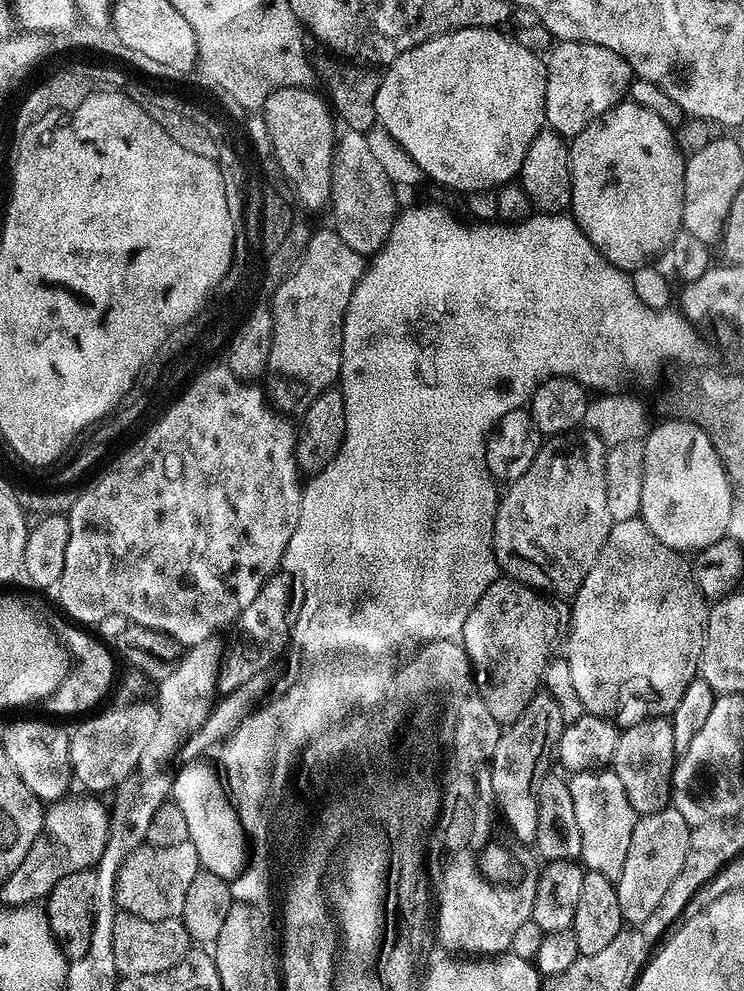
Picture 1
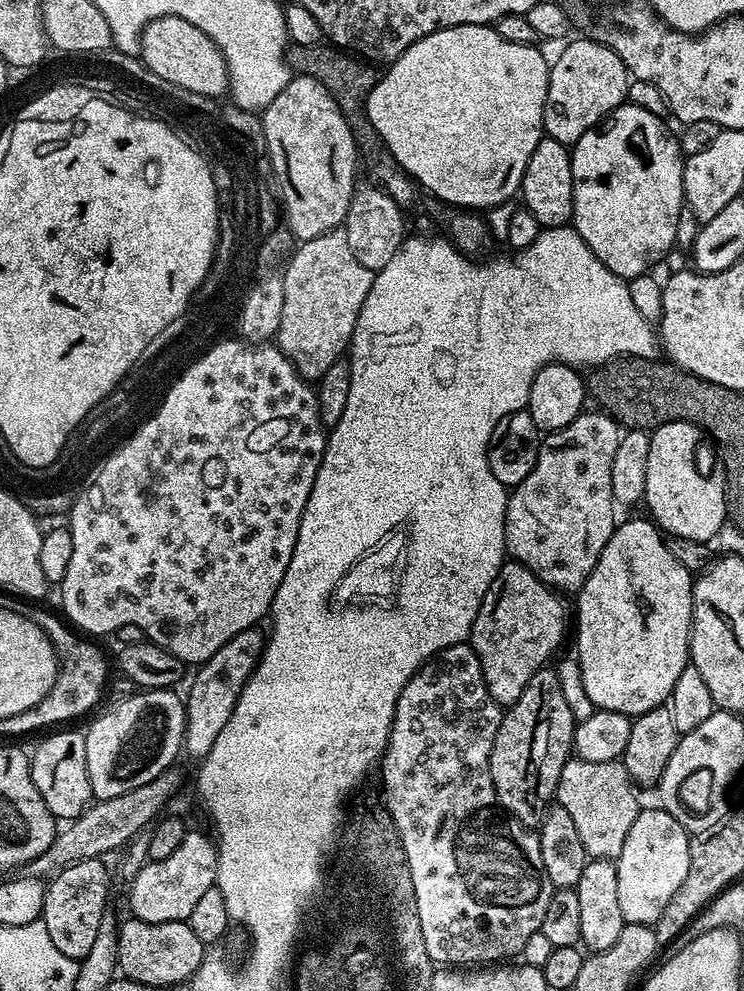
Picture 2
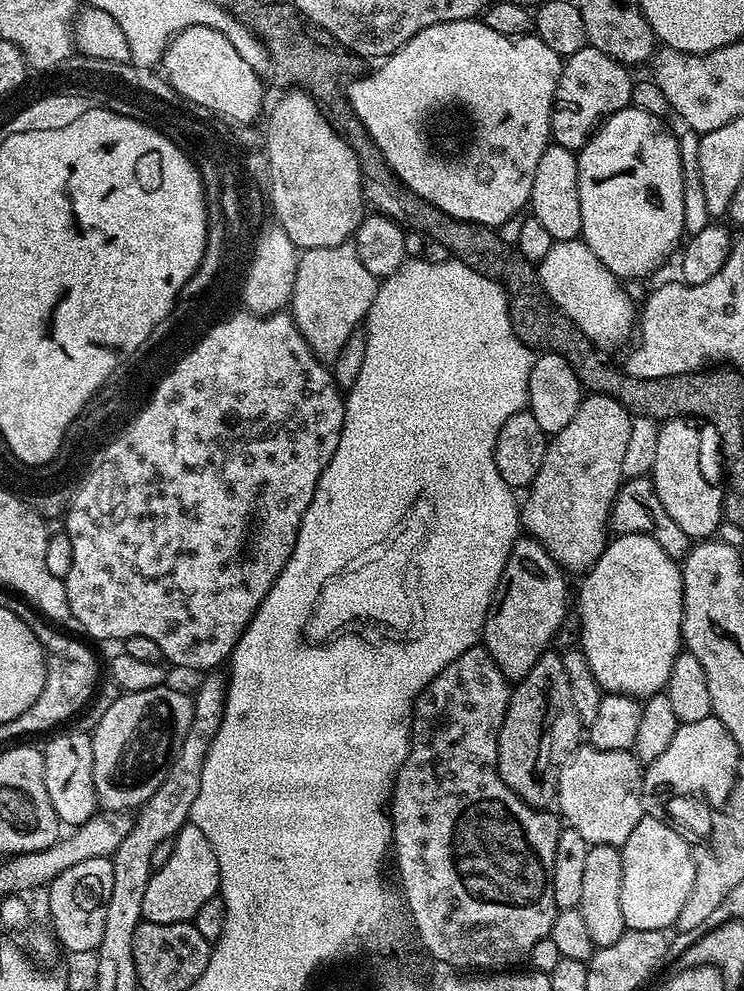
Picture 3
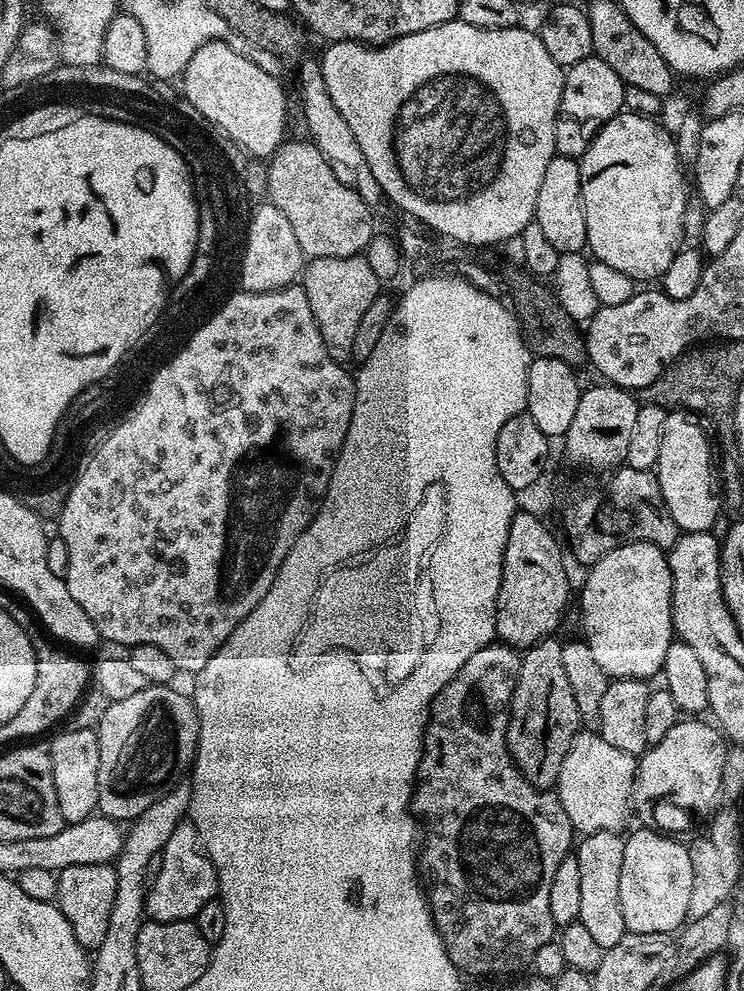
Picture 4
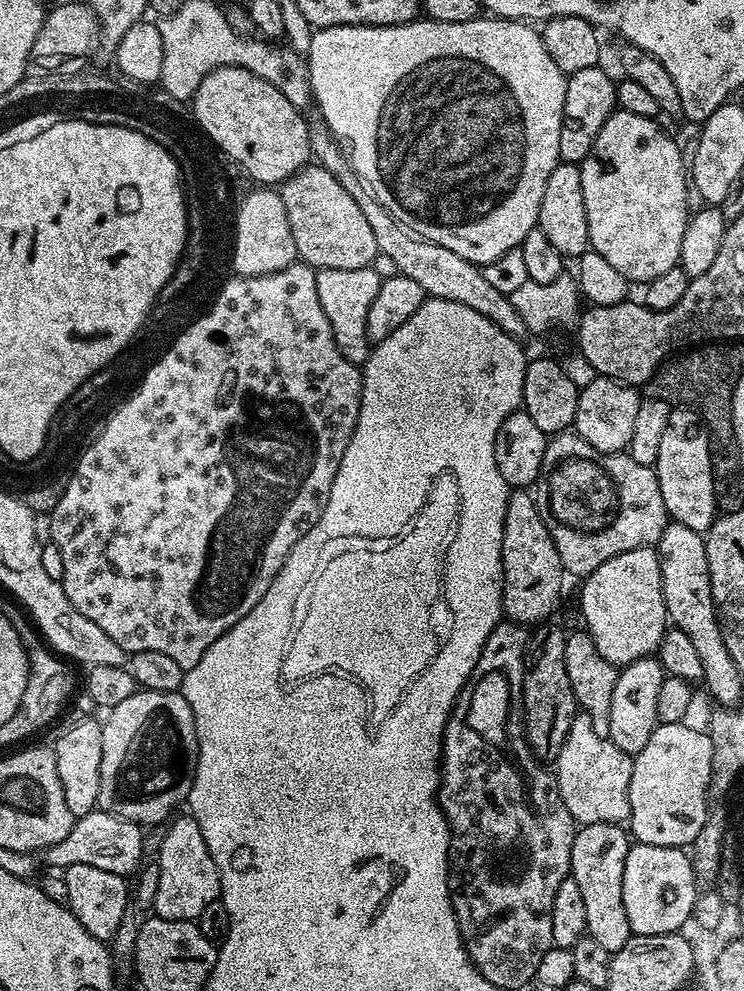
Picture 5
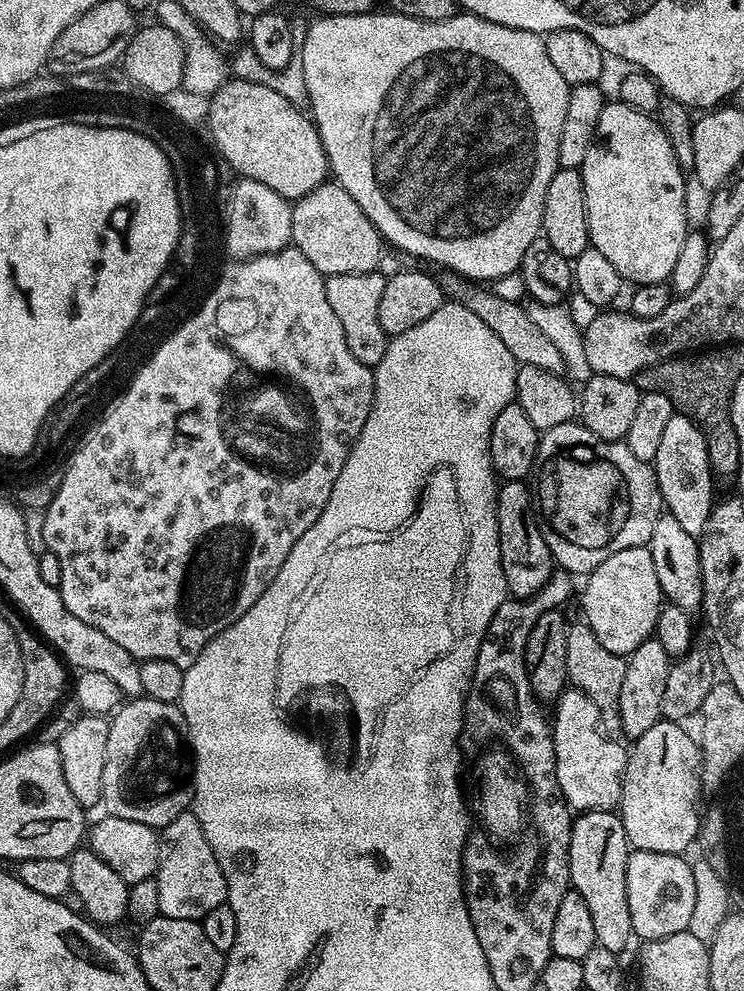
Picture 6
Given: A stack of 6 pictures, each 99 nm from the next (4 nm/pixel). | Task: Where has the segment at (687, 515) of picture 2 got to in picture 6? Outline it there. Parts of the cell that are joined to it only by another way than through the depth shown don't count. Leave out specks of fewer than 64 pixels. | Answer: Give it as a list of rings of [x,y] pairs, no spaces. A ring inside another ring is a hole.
[[[674,414],[662,434],[654,461],[664,507],[686,529],[686,534],[699,538],[712,513],[714,477],[710,470],[706,438],[699,426],[688,416]]]

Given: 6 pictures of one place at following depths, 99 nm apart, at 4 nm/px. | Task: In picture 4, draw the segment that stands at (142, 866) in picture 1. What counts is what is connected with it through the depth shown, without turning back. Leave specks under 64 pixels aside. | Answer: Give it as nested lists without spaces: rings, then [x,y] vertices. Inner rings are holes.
[[[186,818],[174,826],[174,834],[170,834],[162,852],[162,871],[158,873],[158,878],[151,880],[147,889],[147,915],[158,922],[192,920],[206,902],[217,899],[217,896],[216,867],[200,845],[198,830]]]

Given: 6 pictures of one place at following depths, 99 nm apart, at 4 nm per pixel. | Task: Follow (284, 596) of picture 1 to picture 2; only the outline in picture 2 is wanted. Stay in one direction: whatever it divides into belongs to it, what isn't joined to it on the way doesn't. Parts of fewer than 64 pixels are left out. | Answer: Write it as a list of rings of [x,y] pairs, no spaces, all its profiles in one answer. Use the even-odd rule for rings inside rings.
[[[254,627],[234,634],[234,638],[230,638],[230,642],[222,646],[222,650],[218,650],[209,660],[205,660],[195,669],[196,677],[188,688],[184,706],[182,745],[183,755],[185,757],[188,755],[193,762],[199,762],[206,754],[210,754],[210,746],[214,746],[214,738],[218,738],[218,734],[222,734],[222,726],[230,722],[230,714],[240,700],[244,683],[252,677],[256,662],[264,651],[266,636],[263,631],[261,633],[260,631],[259,627]]]

